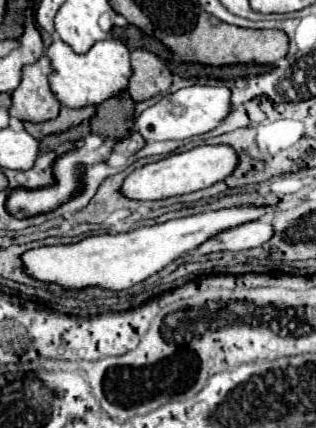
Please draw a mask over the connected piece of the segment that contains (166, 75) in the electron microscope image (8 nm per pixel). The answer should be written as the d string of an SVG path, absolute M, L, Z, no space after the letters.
M144 49L132 51L132 71L134 75L130 79L128 93L136 103L166 93L174 77L158 55Z

